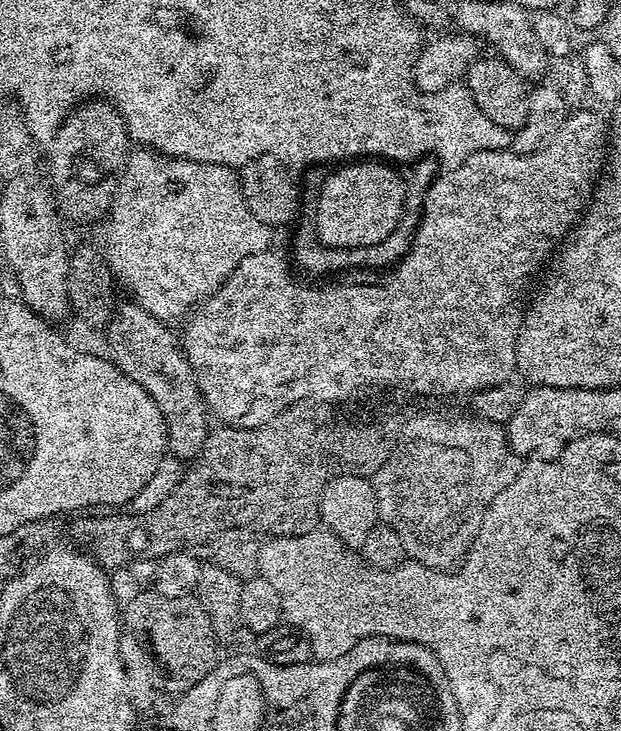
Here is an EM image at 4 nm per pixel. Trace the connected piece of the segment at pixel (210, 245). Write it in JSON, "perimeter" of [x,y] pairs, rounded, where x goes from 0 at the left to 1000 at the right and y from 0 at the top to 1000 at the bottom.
{"perimeter":[[[245,205],[219,207],[205,215],[200,234],[190,242],[180,289],[171,297],[171,354],[182,379],[213,398],[217,415],[256,438],[277,440],[282,432],[295,434],[311,419],[333,410],[390,353],[433,343],[435,313],[403,293],[375,231],[356,224],[280,219]]]}

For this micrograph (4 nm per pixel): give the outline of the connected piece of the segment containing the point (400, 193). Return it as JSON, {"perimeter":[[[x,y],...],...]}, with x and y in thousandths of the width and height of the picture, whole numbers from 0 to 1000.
{"perimeter":[[[560,222],[543,230],[548,231],[517,252],[515,267],[509,269],[509,319],[515,321],[515,332],[528,342],[552,342],[580,341],[583,337],[602,337],[602,331],[615,331],[615,326],[641,309],[641,298],[654,283],[652,248],[644,248],[643,238],[631,231],[636,228],[618,222]]]}

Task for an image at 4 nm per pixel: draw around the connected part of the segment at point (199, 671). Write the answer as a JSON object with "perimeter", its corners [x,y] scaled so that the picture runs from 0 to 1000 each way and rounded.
{"perimeter":[[[227,807],[214,822],[198,828],[196,854],[211,869],[224,873],[256,923],[258,919],[264,923],[266,938],[282,949],[304,947],[348,914],[351,871],[314,814],[267,818],[248,807]]]}

